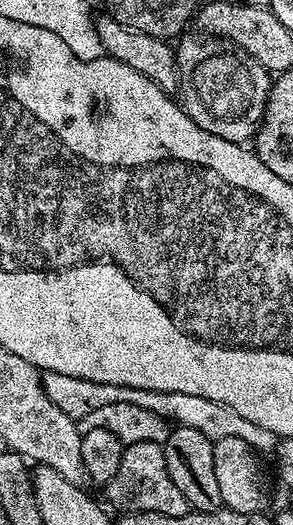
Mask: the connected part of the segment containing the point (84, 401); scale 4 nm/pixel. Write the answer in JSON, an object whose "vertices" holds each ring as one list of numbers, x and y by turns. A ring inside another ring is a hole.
{"vertices":[[43,373,44,392,62,410,62,414,70,414,72,420,80,420,86,414,101,409,102,406,113,405,116,402,126,402,127,405,142,406,152,410,162,419,181,428,189,428,192,424,248,424,249,420,242,414,234,414,232,408,224,404,210,402,210,398,198,398,198,394,174,394,173,392,151,392,138,390,130,386,106,386,102,382,86,382,86,378,70,378,70,374]]}

